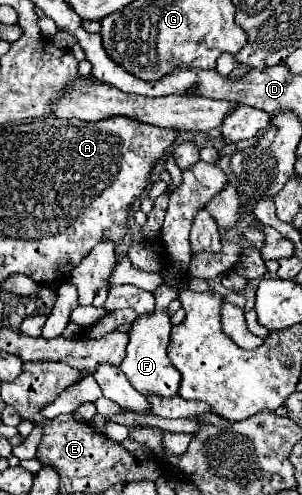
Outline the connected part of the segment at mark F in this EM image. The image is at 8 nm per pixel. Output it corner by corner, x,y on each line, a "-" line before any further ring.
158,286
154,292
156,308
150,314
140,314
128,330
130,342
126,348
126,358
122,360
120,368
130,380
130,384
142,392
142,394
158,394
158,396
174,396
180,388
180,372
176,366
170,362
166,348
170,342
170,328
172,328
172,318
168,314
170,302
176,298
176,292
166,286

